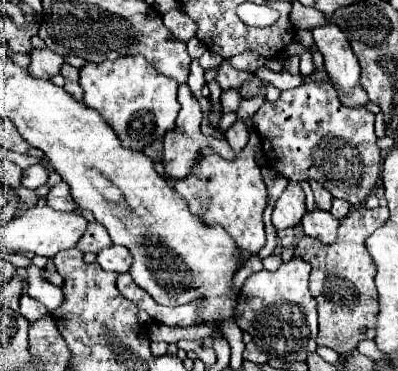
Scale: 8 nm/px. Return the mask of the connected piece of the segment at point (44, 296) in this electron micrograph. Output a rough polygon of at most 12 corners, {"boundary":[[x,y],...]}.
{"boundary":[[28,267],[28,295],[54,311],[62,289],[44,281],[42,269]]}

